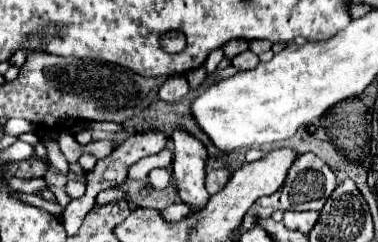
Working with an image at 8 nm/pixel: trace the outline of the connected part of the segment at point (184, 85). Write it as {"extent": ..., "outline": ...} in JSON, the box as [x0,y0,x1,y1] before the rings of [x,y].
{"extent":[158,76,188,102],"outline":[[[170,76],[170,78],[162,84],[158,96],[160,96],[162,100],[166,100],[166,102],[178,102],[178,100],[182,100],[182,98],[186,96],[186,92],[188,92],[188,82],[186,82],[186,78],[184,78],[184,76]]]}

